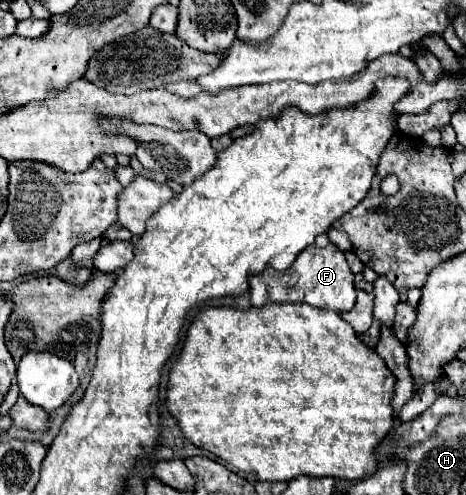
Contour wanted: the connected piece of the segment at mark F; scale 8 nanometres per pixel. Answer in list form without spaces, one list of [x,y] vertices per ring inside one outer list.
[[[319,235],[313,245],[303,249],[295,263],[285,271],[275,271],[267,267],[259,275],[251,275],[251,305],[265,307],[267,303],[307,303],[319,309],[331,309],[337,313],[351,311],[355,305],[355,276],[345,263],[343,253],[327,239],[327,235]]]

